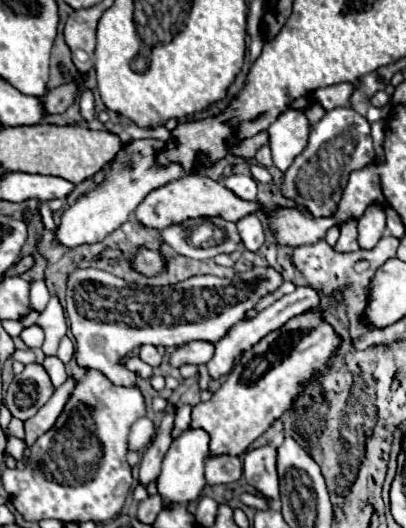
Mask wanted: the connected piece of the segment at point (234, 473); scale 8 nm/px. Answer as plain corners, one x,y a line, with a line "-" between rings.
213,456
207,458
205,462
205,482
209,486
215,484
227,484
229,478
231,482
239,480
243,474
243,464
237,456

